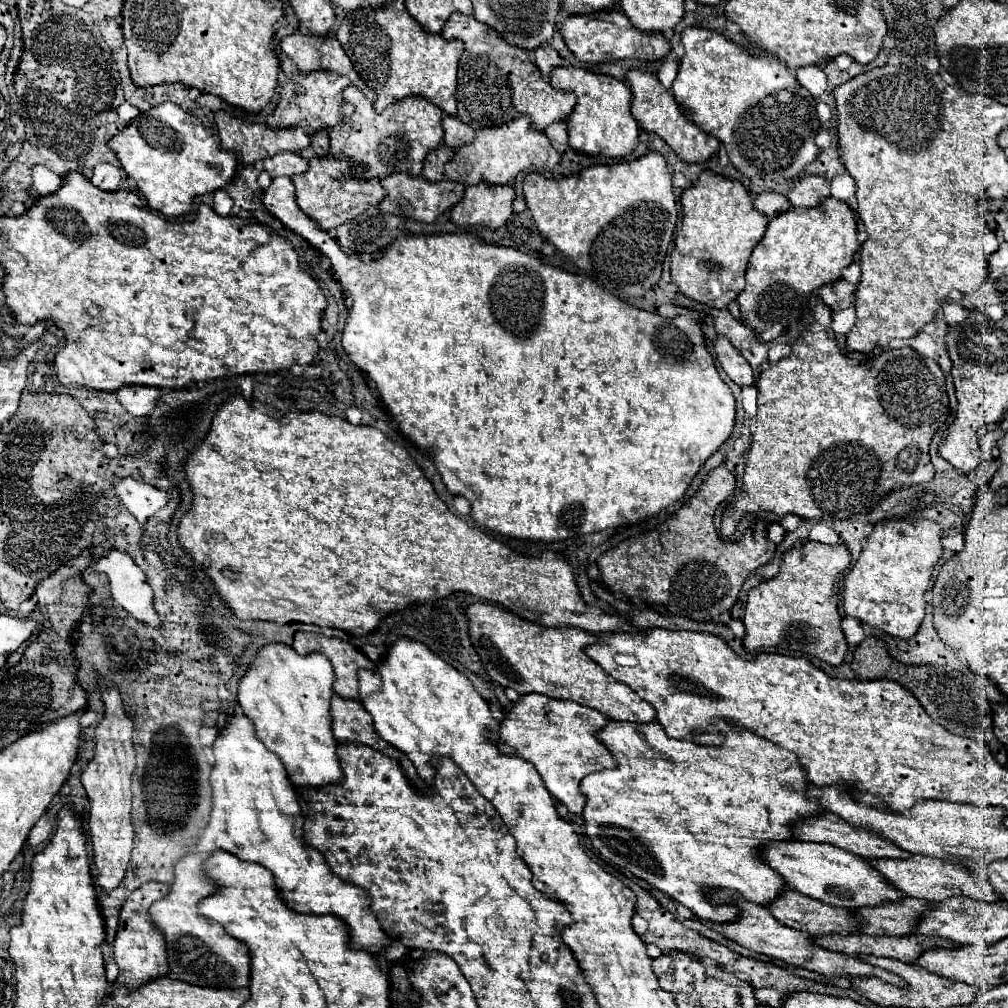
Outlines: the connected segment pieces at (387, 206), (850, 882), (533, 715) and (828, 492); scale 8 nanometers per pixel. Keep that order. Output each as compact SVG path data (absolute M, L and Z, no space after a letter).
M392 173L382 179L382 187L386 189L386 197L380 203L384 213L410 217L422 223L432 223L438 215L442 215L448 207L454 207L464 197L464 185L458 181L442 179L442 181L424 181L424 177L410 177L410 173Z
M776 841L766 853L762 853L766 863L778 871L790 889L800 891L802 895L814 897L828 905L862 909L862 907L880 907L886 901L900 901L906 895L892 887L886 877L874 869L866 859L844 851L828 843L802 843L802 841Z
M530 693L524 695L522 701L514 703L500 723L502 739L498 741L498 749L502 753L524 757L524 761L532 763L540 773L546 789L560 803L564 803L570 813L578 815L586 805L586 797L580 793L580 781L588 773L612 769L618 765L606 745L596 739L596 733L600 733L608 721L610 717L590 707L582 707L572 701L554 701L550 697Z
M810 327L794 341L792 353L788 357L782 357L778 363L770 363L768 369L764 369L756 381L758 389L758 413L756 413L756 429L752 433L752 445L748 449L748 461L746 461L746 471L742 477L740 489L732 495L732 503L736 513L740 517L744 513L754 513L758 509L762 511L772 511L778 517L784 517L788 513L796 513L798 517L804 519L832 519L832 521L842 521L856 517L858 513L862 515L866 509L870 509L874 499L884 497L890 493L894 487L900 485L916 485L916 483L926 483L934 477L934 467L928 457L928 445L934 437L934 431L946 421L948 417L948 395L944 389L944 373L940 365L934 359L918 355L910 347L900 347L900 349L874 349L870 353L858 353L858 351L846 351L836 343L836 337L830 327Z

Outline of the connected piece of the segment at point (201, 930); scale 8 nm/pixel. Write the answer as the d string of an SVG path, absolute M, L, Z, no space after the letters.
M192 853L178 861L176 879L170 885L170 893L150 907L150 917L154 925L166 937L168 965L172 977L202 985L202 987L248 987L250 985L250 951L248 947L230 937L216 921L210 921L198 913L198 903L216 893L216 883L206 875L206 861L210 853Z

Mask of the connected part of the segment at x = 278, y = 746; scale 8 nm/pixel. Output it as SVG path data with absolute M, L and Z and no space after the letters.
M284 643L266 645L254 659L248 673L240 679L238 703L252 721L256 737L280 757L292 787L326 787L344 779L332 733L330 699L334 697L334 671L320 653L298 655Z

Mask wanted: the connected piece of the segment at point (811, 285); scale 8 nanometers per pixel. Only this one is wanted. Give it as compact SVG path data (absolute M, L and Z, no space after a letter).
M826 197L826 201L822 201L822 207L812 209L792 207L786 213L772 217L764 237L752 251L746 269L746 287L736 299L740 305L742 321L746 321L760 335L762 341L772 341L780 337L788 329L788 325L796 321L804 297L812 295L822 285L838 281L842 269L846 269L854 261L854 253L858 247L860 243L856 239L854 211L844 201L834 201L834 197Z

